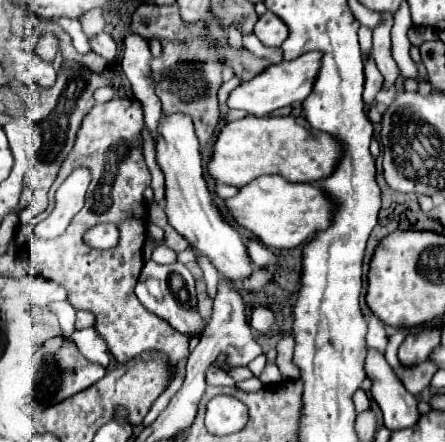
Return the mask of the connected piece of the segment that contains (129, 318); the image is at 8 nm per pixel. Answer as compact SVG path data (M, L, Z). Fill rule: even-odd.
M115 97L113 101L107 103L97 103L89 115L83 119L83 125L77 133L77 141L73 151L69 153L69 157L63 161L61 171L53 183L53 187L49 189L49 201L51 205L47 207L45 215L49 215L55 207L55 189L71 175L71 169L79 169L79 167L89 167L93 171L93 181L89 185L87 191L87 199L85 199L85 207L73 217L71 225L67 227L67 231L51 241L39 241L35 237L29 239L29 253L25 259L25 265L31 273L39 273L49 281L55 281L59 285L63 285L67 289L67 297L69 303L77 309L77 311L91 311L95 315L95 329L99 331L99 335L103 335L109 353L119 361L127 361L137 357L139 353L147 351L147 349L159 349L165 351L171 359L171 363L175 365L179 359L183 359L189 353L189 337L181 335L179 331L175 331L165 319L159 319L155 313L147 311L137 295L135 295L135 283L139 279L139 271L143 269L143 245L145 245L145 225L147 225L147 201L143 197L143 191L151 185L151 173L149 167L145 163L143 157L143 109L141 103L137 99L129 99L129 97ZM99 223L115 223L119 227L119 243L115 247L111 247L109 251L95 251L93 247L87 247L87 243L83 243L83 235L87 231L87 227L95 227Z

